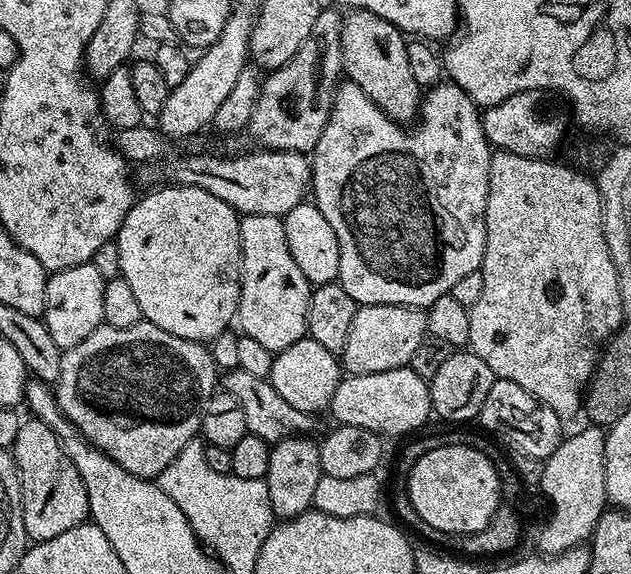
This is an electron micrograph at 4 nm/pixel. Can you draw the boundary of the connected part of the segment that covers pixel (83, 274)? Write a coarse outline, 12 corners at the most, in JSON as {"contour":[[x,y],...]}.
{"contour":[[92,263],[48,274],[43,320],[62,351],[105,320]]}

